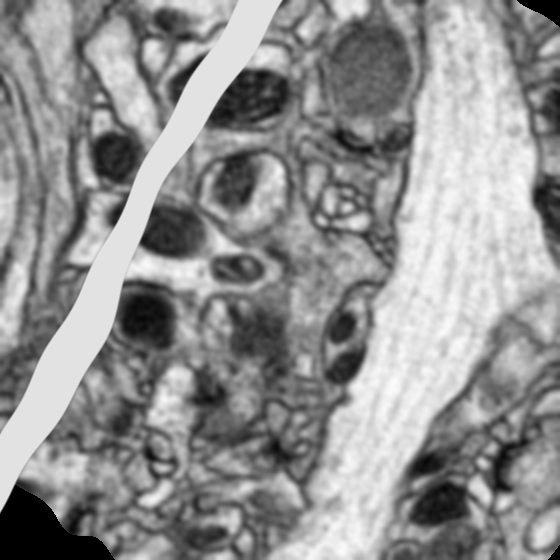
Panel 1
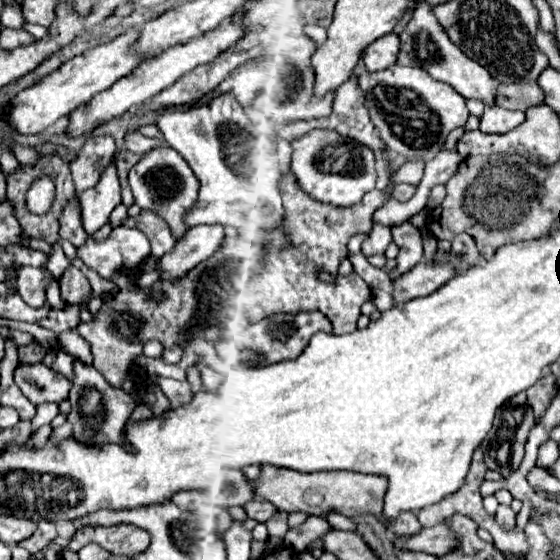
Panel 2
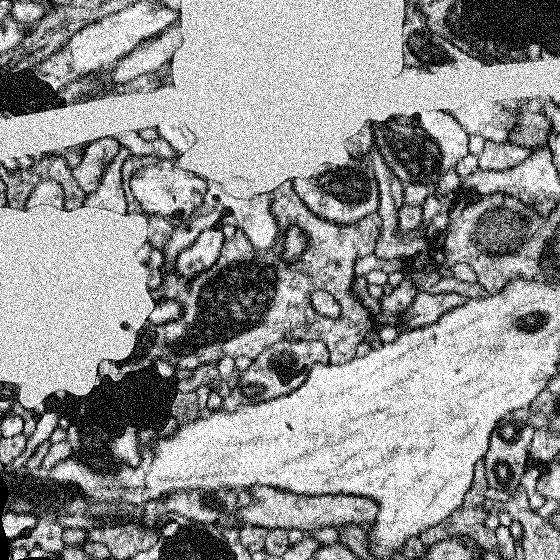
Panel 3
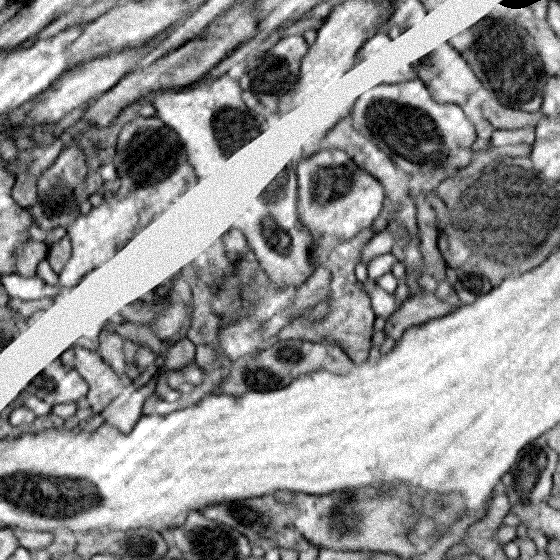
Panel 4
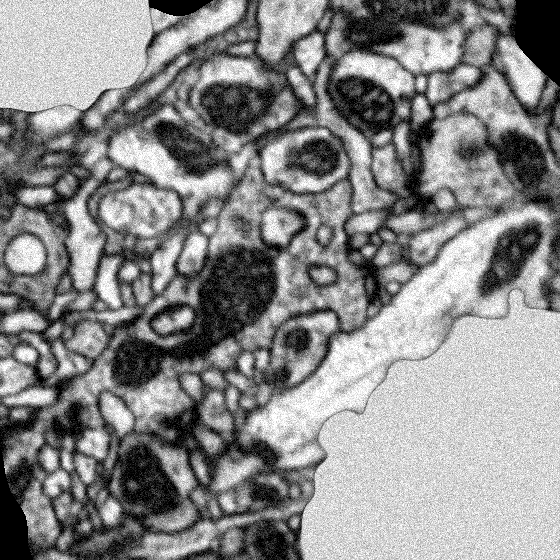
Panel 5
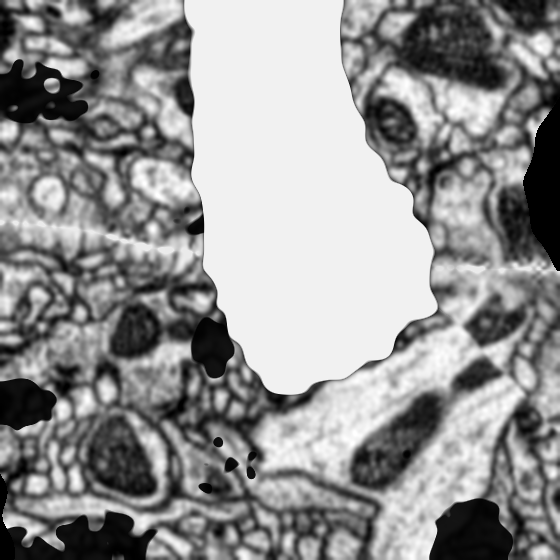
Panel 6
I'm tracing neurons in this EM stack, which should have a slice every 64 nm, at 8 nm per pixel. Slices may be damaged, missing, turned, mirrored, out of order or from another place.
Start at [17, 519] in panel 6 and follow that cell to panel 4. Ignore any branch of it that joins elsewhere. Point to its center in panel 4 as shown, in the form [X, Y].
[33, 542]

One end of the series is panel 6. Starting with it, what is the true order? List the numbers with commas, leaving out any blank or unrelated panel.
6, 5, 3, 2, 1, 4

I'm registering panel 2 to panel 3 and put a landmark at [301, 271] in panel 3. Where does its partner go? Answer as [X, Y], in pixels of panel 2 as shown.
[301, 244]

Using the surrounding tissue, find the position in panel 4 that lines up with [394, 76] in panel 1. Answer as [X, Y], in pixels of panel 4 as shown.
[522, 242]

